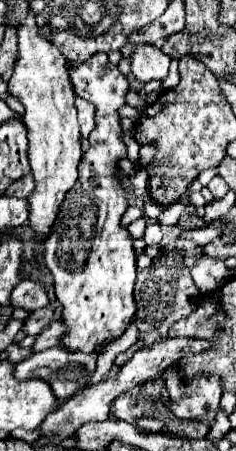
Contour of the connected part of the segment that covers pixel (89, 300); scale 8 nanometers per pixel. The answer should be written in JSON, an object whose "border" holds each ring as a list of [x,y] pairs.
{"border":[[[97,52],[89,60],[71,68],[69,76],[73,88],[77,90],[77,96],[95,104],[95,130],[89,134],[91,146],[79,162],[79,180],[65,194],[57,220],[51,226],[49,236],[45,238],[45,264],[53,274],[55,294],[63,306],[63,322],[67,322],[67,334],[63,336],[63,346],[67,350],[93,352],[99,344],[119,338],[129,326],[129,318],[133,318],[135,314],[133,286],[137,278],[137,266],[135,266],[137,254],[133,248],[133,236],[121,224],[121,216],[129,206],[129,190],[123,188],[119,178],[119,160],[127,156],[127,146],[121,140],[123,128],[121,128],[119,108],[127,106],[125,96],[129,92],[129,80],[127,76],[121,74],[117,64],[111,64],[107,60],[105,52]]]}

